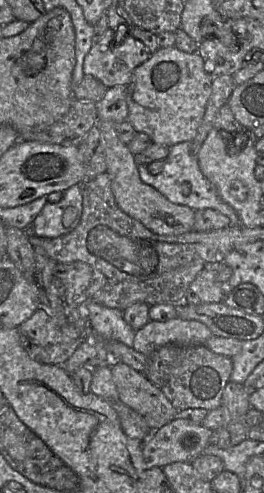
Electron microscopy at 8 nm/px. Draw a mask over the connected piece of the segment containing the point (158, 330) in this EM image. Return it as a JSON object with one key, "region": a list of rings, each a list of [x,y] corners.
{"region":[[[178,317],[164,322],[150,320],[135,331],[132,348],[149,355],[156,348],[167,344],[205,345],[211,336],[210,329],[200,321]]]}

